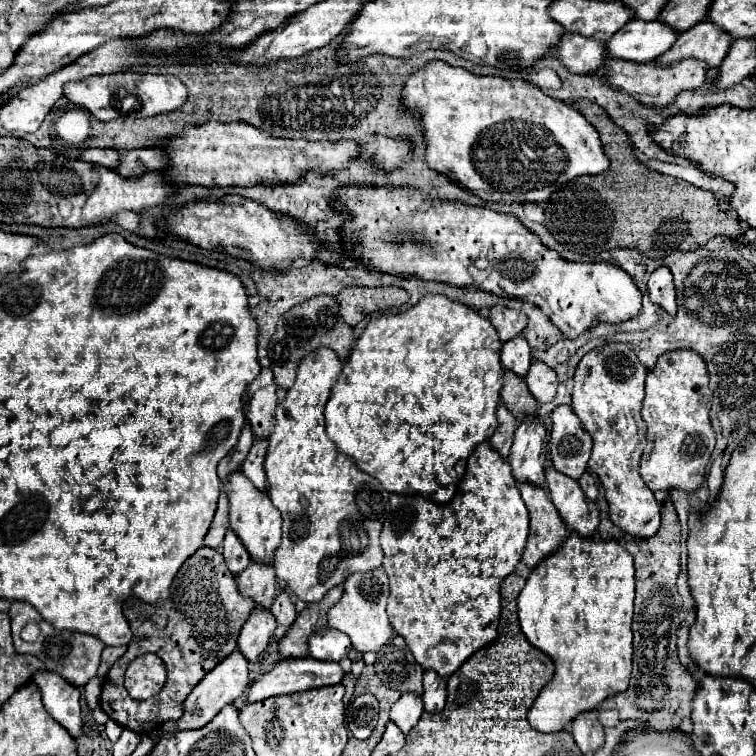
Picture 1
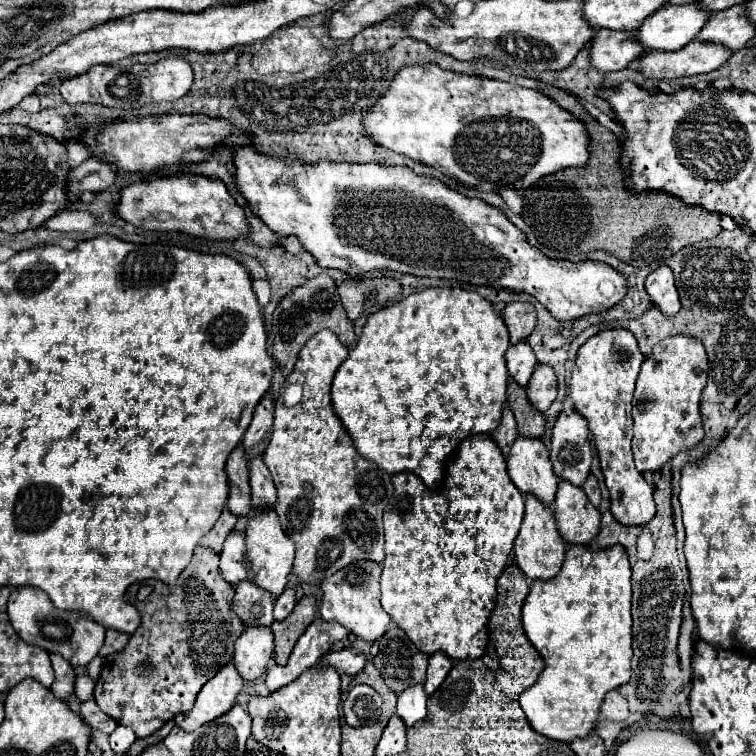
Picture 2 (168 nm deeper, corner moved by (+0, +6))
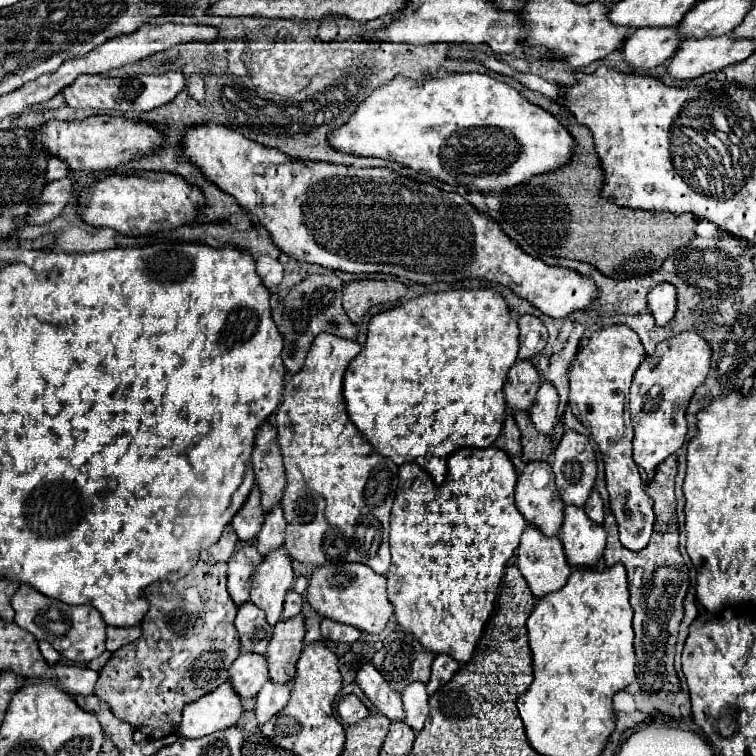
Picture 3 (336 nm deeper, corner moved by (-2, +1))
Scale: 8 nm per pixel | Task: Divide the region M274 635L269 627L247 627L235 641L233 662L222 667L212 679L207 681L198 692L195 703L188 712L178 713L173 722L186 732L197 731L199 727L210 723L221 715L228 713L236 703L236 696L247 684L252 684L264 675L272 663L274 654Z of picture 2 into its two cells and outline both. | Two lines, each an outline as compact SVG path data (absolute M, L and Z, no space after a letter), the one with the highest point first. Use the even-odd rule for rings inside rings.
M247 627L235 641L233 666L242 680L252 684L272 663L274 635L269 627Z
M233 662L222 667L198 692L195 703L188 712L178 713L173 722L186 732L197 731L228 713L236 703L236 696L246 687Z

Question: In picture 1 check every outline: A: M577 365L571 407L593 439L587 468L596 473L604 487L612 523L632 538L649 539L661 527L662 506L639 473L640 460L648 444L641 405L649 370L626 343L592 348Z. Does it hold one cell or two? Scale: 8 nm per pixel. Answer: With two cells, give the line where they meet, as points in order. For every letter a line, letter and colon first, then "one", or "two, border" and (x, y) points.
A: one

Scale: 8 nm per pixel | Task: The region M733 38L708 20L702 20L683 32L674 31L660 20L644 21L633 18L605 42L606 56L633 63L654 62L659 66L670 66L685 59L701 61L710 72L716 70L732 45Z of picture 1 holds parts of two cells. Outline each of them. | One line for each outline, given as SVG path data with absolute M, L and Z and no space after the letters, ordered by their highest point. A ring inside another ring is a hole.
M633 18L605 42L606 56L633 63L649 63L676 42L677 31L660 20Z
M702 20L683 32L677 32L677 39L660 57L655 65L670 66L685 59L701 61L710 72L716 70L732 45L733 38L708 20Z

